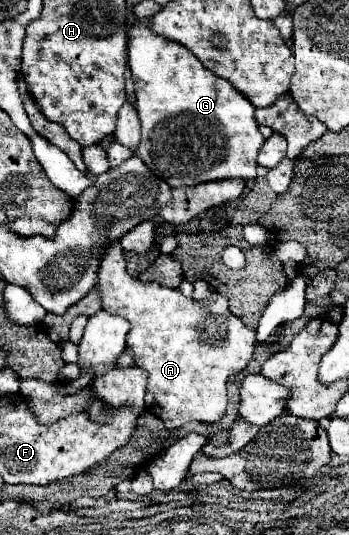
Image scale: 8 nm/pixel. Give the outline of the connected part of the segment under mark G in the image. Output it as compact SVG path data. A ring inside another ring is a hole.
M146 20L136 22L128 34L128 58L134 78L136 108L142 120L142 140L136 156L140 156L154 174L164 178L172 188L196 186L200 182L226 178L256 178L256 154L264 144L264 136L260 134L258 122L254 118L256 108L244 94L234 90L234 86L220 76L206 70L186 46L152 34ZM204 148L208 148L208 160L202 158Z

